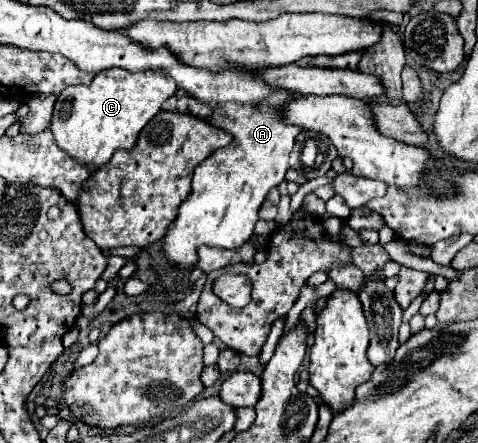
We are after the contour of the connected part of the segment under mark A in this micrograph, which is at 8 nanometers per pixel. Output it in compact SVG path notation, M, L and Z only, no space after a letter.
M272 92L262 104L218 104L212 108L210 124L232 134L232 142L206 158L192 178L192 192L182 202L178 218L164 236L164 254L174 258L178 278L196 266L196 248L200 244L216 248L240 248L252 236L258 222L258 210L268 192L284 180L288 154L302 128L288 124L280 110L288 92Z

